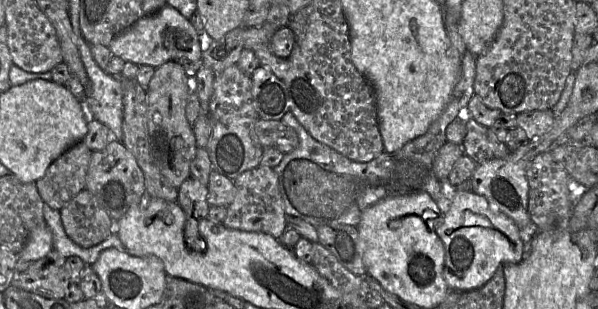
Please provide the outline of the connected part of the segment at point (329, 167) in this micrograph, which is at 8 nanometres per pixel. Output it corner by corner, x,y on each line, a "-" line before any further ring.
466,50
462,56
461,76
453,88
446,107
423,135
414,138
394,152
384,151
369,162
352,161
328,145
319,142
300,124
291,110
286,112
281,120
293,128
299,138
297,148
288,154
284,154
281,162
273,168
278,177
279,191
286,215
300,218
315,227
327,223
357,226
366,208
387,197
426,192
436,202
440,198
443,181
438,179
433,172
433,160
438,150
447,141
446,128
448,124
458,116
459,112
462,114
466,112
466,106
475,94
475,63
476,57

